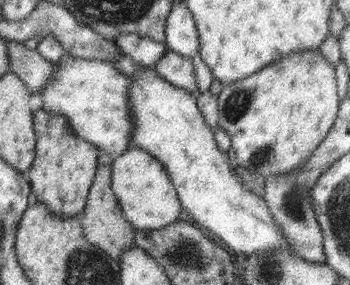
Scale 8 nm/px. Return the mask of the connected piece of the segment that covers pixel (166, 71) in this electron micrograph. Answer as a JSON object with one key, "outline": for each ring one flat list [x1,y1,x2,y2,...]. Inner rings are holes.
{"outline":[[166,47,166,54,153,65,153,68,164,81,171,83,174,87,198,94,191,57,184,57]]}

